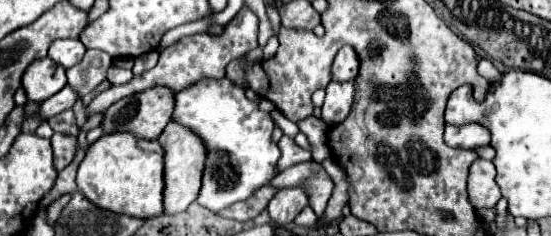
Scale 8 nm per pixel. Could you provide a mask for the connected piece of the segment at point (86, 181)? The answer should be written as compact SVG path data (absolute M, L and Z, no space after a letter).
M117 131L99 137L89 145L77 169L79 191L97 207L151 219L163 213L163 147L159 141L139 139L133 133Z

